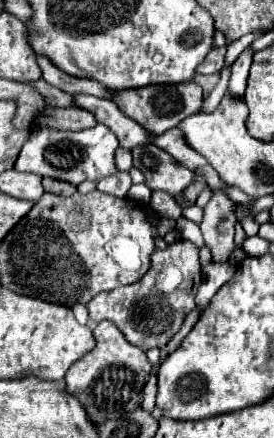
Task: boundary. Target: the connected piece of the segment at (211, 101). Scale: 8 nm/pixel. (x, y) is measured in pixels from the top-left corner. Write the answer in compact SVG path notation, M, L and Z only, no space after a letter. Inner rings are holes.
M231 66L221 71L219 82L215 84L214 89L204 98L199 111L213 112L218 107L227 91L230 75Z

